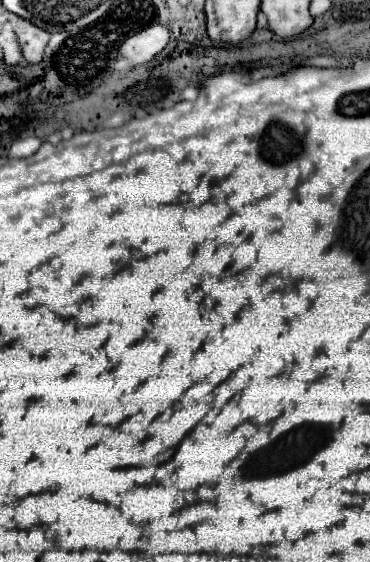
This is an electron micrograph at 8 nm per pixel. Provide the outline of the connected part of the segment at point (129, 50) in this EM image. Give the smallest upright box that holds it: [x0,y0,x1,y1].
[120,24,170,66]

